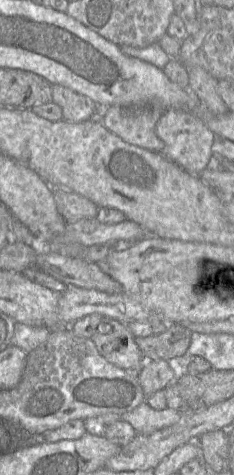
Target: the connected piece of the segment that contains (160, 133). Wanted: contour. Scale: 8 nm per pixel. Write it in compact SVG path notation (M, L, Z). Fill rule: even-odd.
M179 108L167 109L156 125L156 134L164 143L162 154L187 172L200 176L214 163L213 146L216 136L193 113Z

